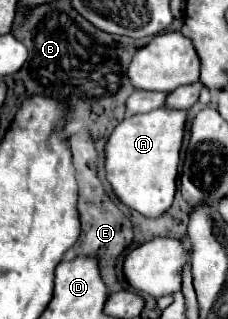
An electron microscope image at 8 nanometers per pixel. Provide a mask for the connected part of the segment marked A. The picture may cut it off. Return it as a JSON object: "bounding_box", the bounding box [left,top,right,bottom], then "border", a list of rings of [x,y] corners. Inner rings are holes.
{"bounding_box":[105,108,187,218],"border":[[[159,108],[147,114],[125,118],[109,136],[109,142],[105,146],[107,180],[111,182],[121,202],[143,216],[157,218],[173,204],[185,122],[187,112]]]}

